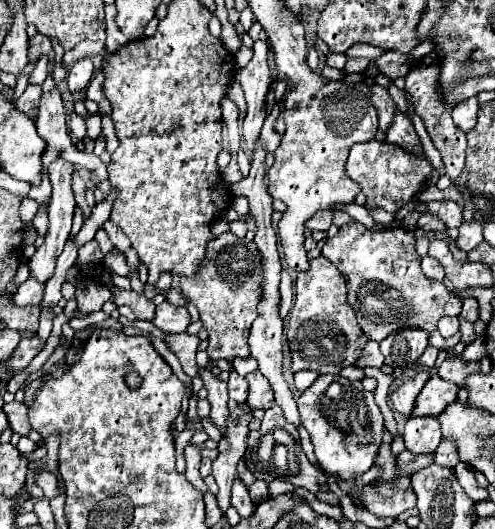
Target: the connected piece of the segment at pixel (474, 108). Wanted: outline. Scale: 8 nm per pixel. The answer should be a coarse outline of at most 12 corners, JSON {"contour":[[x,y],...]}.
{"contour":[[478,99],[458,103],[452,109],[456,127],[470,131],[476,125]]}

